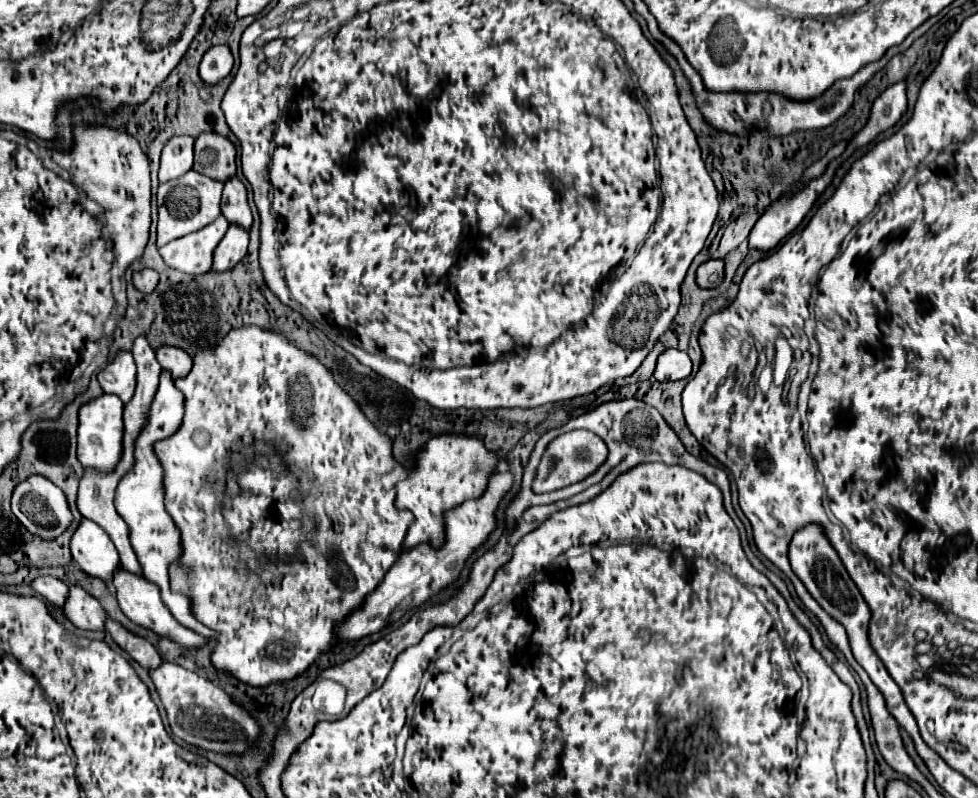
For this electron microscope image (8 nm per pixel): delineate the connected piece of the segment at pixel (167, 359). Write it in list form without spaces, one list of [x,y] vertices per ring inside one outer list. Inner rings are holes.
[[[161,345],[157,351],[157,361],[163,369],[169,369],[173,373],[173,379],[183,377],[191,371],[191,355],[183,353],[183,349],[175,349],[173,345]]]

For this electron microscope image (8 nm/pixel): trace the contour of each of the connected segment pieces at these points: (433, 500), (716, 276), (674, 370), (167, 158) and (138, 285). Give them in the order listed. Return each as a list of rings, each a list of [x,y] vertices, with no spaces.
[[[441,435],[429,439],[429,443],[433,443],[435,447],[431,451],[427,447],[419,451],[415,469],[409,471],[407,481],[401,481],[397,485],[395,505],[409,509],[415,515],[415,523],[407,531],[403,549],[415,547],[425,541],[439,545],[443,541],[443,513],[467,499],[479,497],[487,485],[487,477],[497,469],[497,457],[483,447],[481,439]]]
[[[711,259],[699,265],[697,269],[697,285],[703,289],[715,289],[723,281],[723,261]]]
[[[667,349],[659,355],[655,369],[657,381],[677,381],[689,377],[689,373],[691,373],[691,359],[685,351]]]
[[[171,137],[161,153],[159,181],[171,181],[193,169],[193,139],[191,137]]]
[[[141,269],[141,271],[133,273],[133,285],[141,293],[151,293],[157,287],[157,281],[159,281],[159,277],[153,269]]]

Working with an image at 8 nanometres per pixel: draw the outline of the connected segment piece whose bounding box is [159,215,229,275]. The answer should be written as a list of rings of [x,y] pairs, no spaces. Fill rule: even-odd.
[[[219,215],[211,225],[163,245],[159,253],[171,269],[177,269],[189,275],[207,273],[211,269],[213,251],[217,243],[223,239],[227,227],[229,227],[229,221],[223,215]]]

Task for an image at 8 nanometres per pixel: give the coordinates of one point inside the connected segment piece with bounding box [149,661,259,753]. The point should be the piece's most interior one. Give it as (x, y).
(200, 713)

